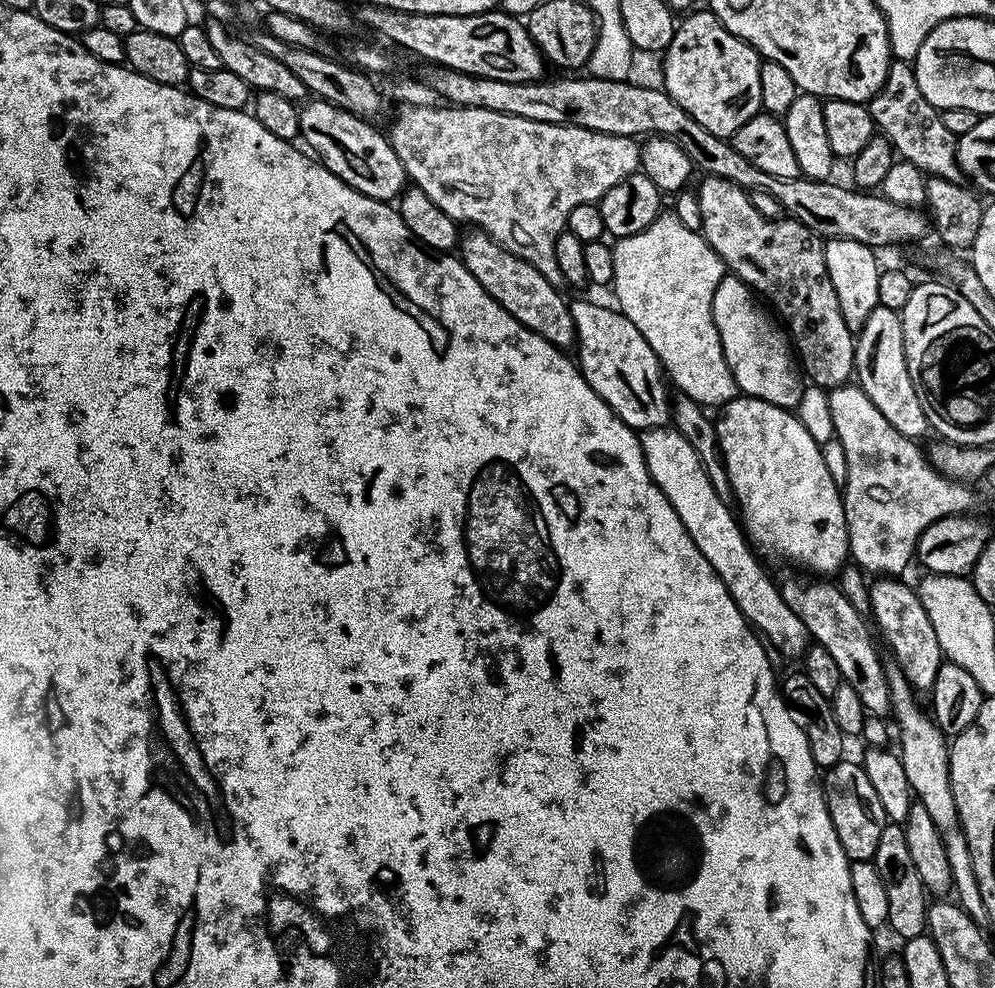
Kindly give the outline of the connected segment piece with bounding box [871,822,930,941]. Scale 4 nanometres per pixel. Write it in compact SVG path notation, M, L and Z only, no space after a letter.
M891 822L885 823L882 838L878 838L878 850L874 850L871 859L882 878L882 886L886 886L886 898L890 905L887 927L893 928L900 935L901 941L925 935L928 927L929 893L922 878L918 878L918 869L910 859L910 850L906 846L906 834L903 827Z

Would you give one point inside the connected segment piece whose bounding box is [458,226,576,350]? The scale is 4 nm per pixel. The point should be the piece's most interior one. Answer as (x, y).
(524, 293)

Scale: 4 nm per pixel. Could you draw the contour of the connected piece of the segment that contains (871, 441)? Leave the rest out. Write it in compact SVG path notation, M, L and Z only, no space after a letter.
M849 382L841 388L828 392L830 402L830 418L834 418L836 427L835 439L842 442L842 450L846 450L846 466L849 477L868 476L868 508L860 508L848 517L848 550L851 559L861 572L876 578L896 578L908 568L908 563L916 556L916 544L920 536L934 522L947 516L968 514L972 509L972 492L967 483L949 480L932 466L931 459L919 448L917 441L904 436L890 422L886 422L886 414L870 402L868 395L860 389L859 383Z

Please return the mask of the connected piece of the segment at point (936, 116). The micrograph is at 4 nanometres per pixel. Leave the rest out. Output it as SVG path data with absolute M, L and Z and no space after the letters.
M893 59L886 74L886 82L878 94L867 101L868 112L876 124L879 135L892 143L893 153L899 159L918 166L925 177L959 181L962 173L956 157L958 137L946 130L946 122L940 117L941 109L926 102L926 94L918 90L915 67L909 61Z

